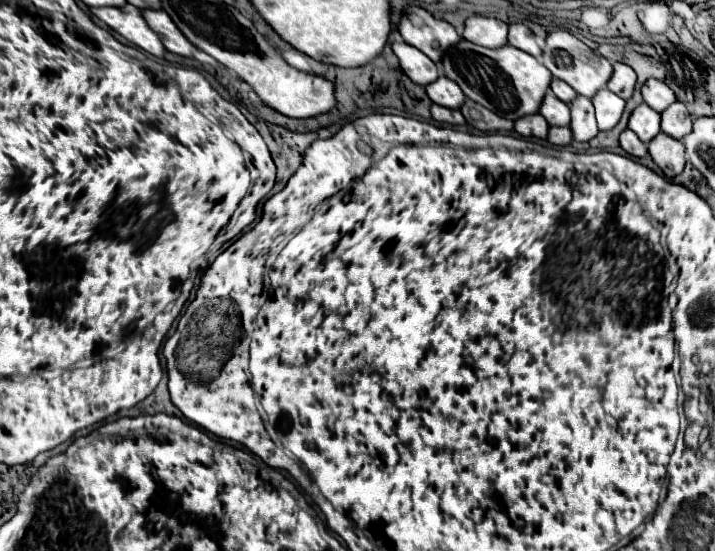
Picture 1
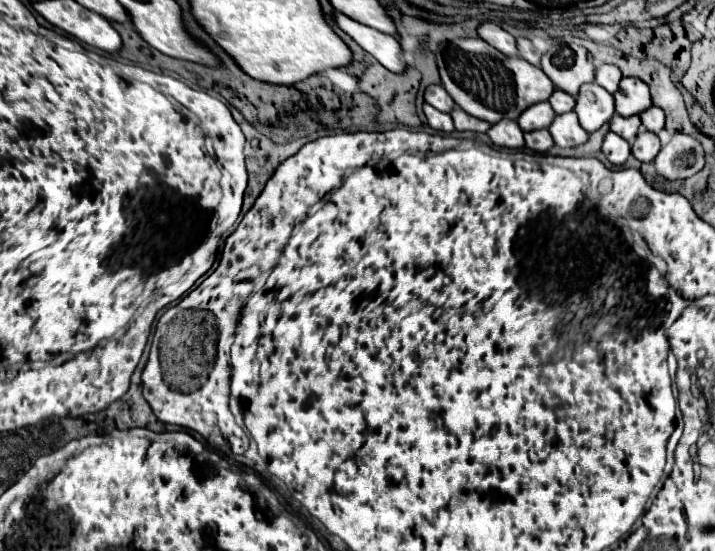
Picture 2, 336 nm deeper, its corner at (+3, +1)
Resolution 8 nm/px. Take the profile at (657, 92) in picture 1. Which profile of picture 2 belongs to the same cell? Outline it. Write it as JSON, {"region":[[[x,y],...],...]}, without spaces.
{"region":[[[622,78],[620,88],[614,92],[614,100],[620,116],[634,116],[652,106],[650,90],[640,78]]]}

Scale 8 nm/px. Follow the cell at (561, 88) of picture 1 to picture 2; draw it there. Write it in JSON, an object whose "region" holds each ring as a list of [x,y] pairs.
{"region":[[[554,90],[554,94],[550,96],[548,102],[550,102],[550,106],[554,108],[556,114],[570,112],[570,110],[574,110],[574,104],[576,104],[576,100],[570,94],[564,94],[562,90]]]}

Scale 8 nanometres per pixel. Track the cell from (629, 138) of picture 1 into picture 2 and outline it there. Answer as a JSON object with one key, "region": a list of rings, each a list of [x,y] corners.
{"region":[[[608,132],[608,134],[604,136],[604,142],[602,142],[602,152],[604,152],[604,156],[606,156],[612,164],[620,166],[620,164],[624,164],[624,162],[628,160],[628,156],[630,156],[630,144],[628,144],[624,138],[620,138],[618,134]]]}

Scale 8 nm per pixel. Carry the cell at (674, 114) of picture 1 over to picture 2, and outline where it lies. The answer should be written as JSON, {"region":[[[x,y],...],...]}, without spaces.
{"region":[[[650,106],[648,110],[640,112],[638,116],[640,116],[642,126],[644,126],[648,132],[658,134],[658,132],[664,128],[664,112],[662,112],[660,108],[656,108],[656,106]]]}

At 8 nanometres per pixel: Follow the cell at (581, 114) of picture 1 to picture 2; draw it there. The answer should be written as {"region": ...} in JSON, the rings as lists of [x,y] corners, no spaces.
{"region":[[[574,112],[556,116],[548,132],[552,134],[554,144],[560,148],[576,148],[588,140],[588,132],[582,130],[578,116]]]}

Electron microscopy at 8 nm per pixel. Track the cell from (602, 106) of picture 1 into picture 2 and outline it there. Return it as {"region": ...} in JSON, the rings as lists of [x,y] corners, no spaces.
{"region":[[[594,82],[584,84],[578,92],[574,112],[578,114],[580,126],[586,132],[594,132],[614,116],[614,98]]]}

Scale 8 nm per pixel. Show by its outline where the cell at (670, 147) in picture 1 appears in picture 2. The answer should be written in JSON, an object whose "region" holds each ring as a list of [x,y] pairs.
{"region":[[[648,130],[638,132],[636,140],[630,146],[632,146],[632,156],[638,158],[640,162],[652,162],[656,158],[656,154],[660,152],[658,136],[650,134]]]}

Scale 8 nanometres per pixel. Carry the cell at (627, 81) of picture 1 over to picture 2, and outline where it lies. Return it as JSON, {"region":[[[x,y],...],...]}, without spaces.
{"region":[[[598,64],[594,82],[600,84],[602,88],[606,88],[610,94],[614,94],[618,90],[620,78],[622,78],[622,74],[620,74],[620,70],[616,66],[612,66],[612,64]]]}

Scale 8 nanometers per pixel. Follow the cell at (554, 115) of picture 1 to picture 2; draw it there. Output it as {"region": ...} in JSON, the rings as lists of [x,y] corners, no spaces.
{"region":[[[540,102],[540,104],[534,104],[530,106],[528,110],[524,110],[518,118],[518,124],[524,132],[530,132],[530,130],[538,130],[538,128],[548,128],[554,120],[554,110],[552,106],[548,106],[548,102]]]}

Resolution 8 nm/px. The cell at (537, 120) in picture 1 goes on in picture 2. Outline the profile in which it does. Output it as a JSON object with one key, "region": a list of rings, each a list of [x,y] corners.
{"region":[[[500,120],[488,132],[490,140],[500,148],[524,148],[524,132],[520,130],[516,120]]]}

